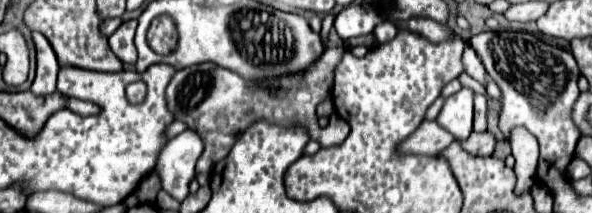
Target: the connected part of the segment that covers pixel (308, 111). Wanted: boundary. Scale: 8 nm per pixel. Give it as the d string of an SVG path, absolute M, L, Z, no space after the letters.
M326 48L308 68L266 80L246 80L244 76L212 62L178 70L168 84L168 108L172 108L176 120L186 122L190 130L200 132L204 138L204 154L196 164L196 172L210 172L212 166L230 152L240 132L244 132L252 120L260 120L260 116L264 116L264 120L272 120L274 124L308 124L308 128L312 128L312 140L318 140L320 146L328 148L340 144L350 132L346 121L335 117L331 130L322 130L316 122L318 102L326 100L332 92L332 68L336 60L340 60L340 52L344 52L344 48Z

